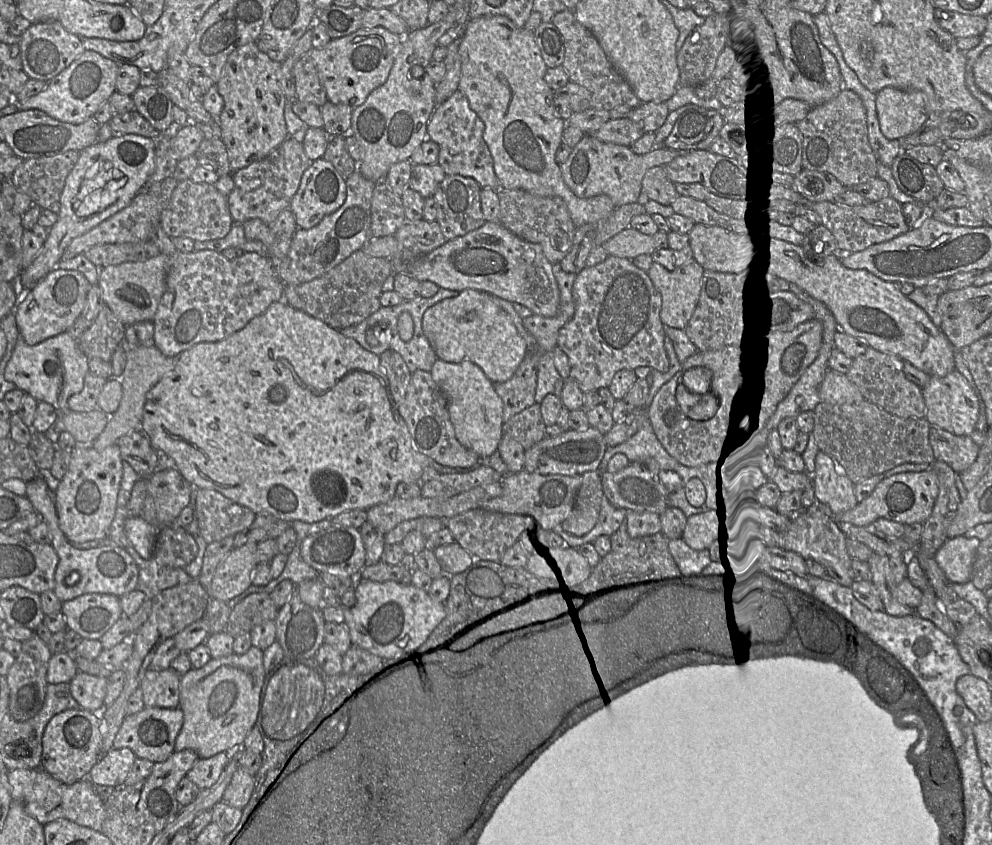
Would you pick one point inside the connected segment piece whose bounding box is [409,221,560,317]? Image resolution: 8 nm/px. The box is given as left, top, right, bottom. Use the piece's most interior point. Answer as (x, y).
(492, 259)

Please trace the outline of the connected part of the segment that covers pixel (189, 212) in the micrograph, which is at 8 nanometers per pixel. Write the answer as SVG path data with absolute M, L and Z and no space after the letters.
M186 179L178 183L163 210L160 224L171 237L190 238L194 241L209 241L224 238L231 230L233 218L228 206L228 199L221 194L214 184L195 183Z

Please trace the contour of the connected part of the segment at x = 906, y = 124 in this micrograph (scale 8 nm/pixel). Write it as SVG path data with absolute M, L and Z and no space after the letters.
M885 87L876 93L875 105L881 132L890 140L899 140L916 132L929 117L926 95L920 91L904 91Z

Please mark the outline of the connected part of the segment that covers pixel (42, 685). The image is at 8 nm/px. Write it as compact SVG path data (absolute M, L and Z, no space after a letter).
M36 634L23 642L20 654L7 673L9 684L9 711L19 722L31 719L42 708L47 681L48 663L52 657L48 645Z

